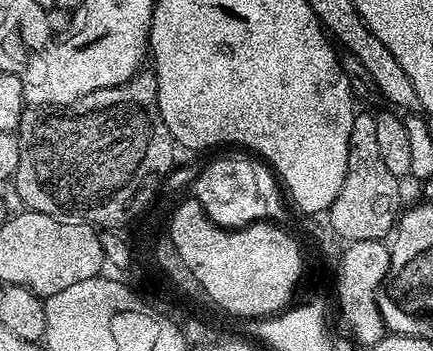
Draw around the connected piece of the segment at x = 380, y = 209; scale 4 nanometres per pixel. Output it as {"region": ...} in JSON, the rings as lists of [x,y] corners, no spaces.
{"region":[[[355,113],[344,184],[328,211],[329,229],[347,243],[385,239],[395,229],[400,217],[400,182],[392,176],[392,172],[388,172],[384,159],[380,157],[380,144],[376,140],[376,120],[373,113],[366,113],[368,114]]]}

